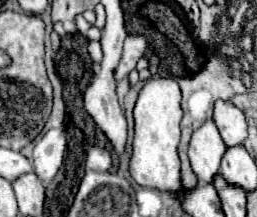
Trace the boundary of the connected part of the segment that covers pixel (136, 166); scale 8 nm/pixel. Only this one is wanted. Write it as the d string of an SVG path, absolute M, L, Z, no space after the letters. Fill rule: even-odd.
M151 78L139 92L135 102L133 118L135 118L135 132L133 132L133 150L129 158L129 172L133 180L145 188L155 188L161 192L179 192L181 190L181 176L179 176L179 156L177 144L181 136L181 90L173 78Z

